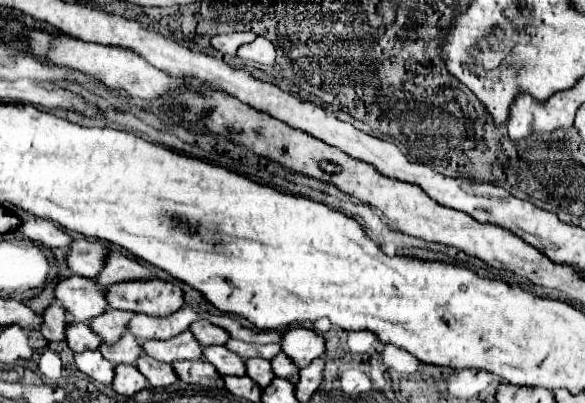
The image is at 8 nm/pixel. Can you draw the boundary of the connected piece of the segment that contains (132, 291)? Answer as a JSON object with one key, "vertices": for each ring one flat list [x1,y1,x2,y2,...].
{"vertices":[[164,280,122,282,108,288,108,304,112,308,166,318,186,306,184,290]]}

